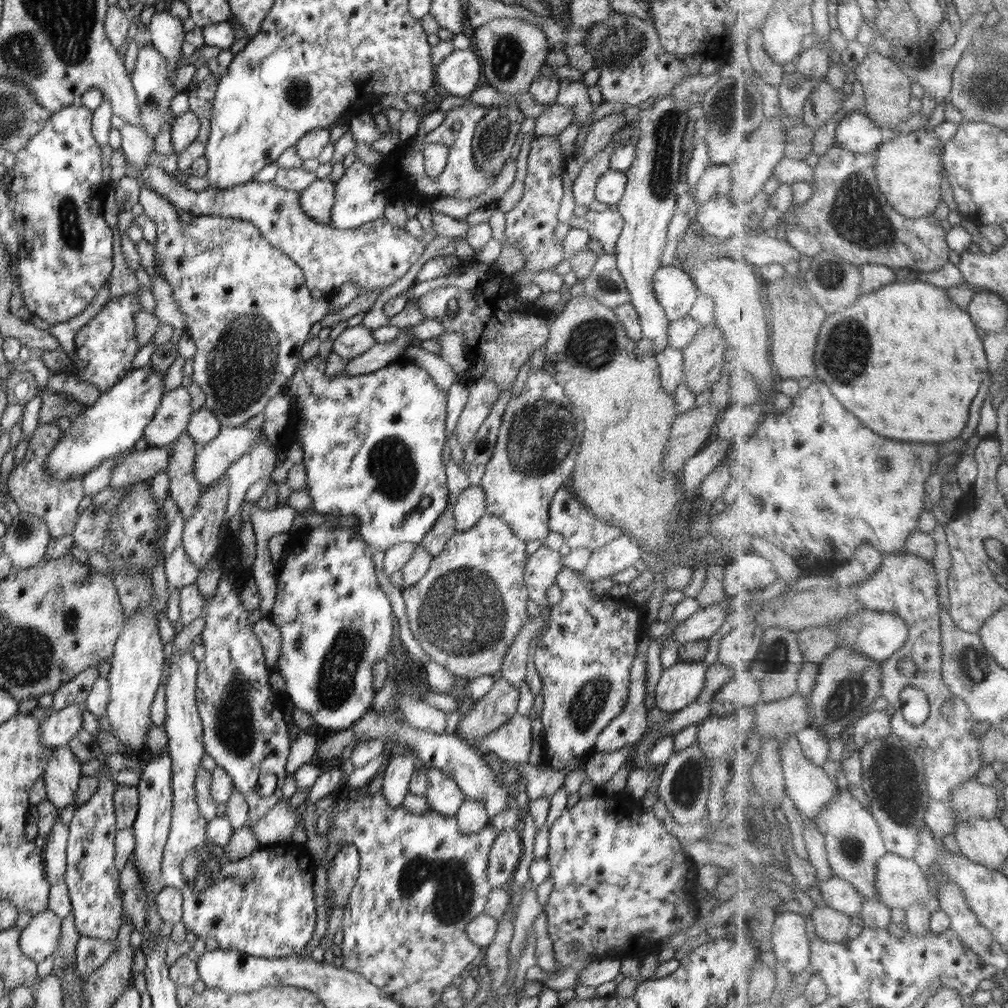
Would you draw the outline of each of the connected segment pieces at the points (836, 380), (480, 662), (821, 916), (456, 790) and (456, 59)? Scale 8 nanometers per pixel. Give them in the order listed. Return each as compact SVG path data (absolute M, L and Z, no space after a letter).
M923 276L917 281L896 281L891 285L873 292L870 296L864 294L859 300L860 302L858 302L856 306L830 315L826 324L824 324L816 353L817 379L824 380L824 382L832 386L831 389L834 390L834 394L837 398L840 398L840 401L845 406L848 406L848 410L852 410L856 416L860 416L861 421L864 422L868 428L876 430L876 432L882 434L882 436L888 436L888 438L906 442L941 444L954 440L955 438L960 438L960 436L964 434L964 430L968 428L972 402L974 402L974 398L978 396L984 378L992 372L985 340L982 339L978 328L976 328L976 321L974 322L975 318L969 311L960 308L960 306L948 296L947 289L928 283Z
M484 516L470 530L456 531L448 539L446 546L437 554L431 562L428 572L418 581L414 586L405 587L403 592L404 603L406 604L406 616L408 623L410 623L410 630L420 643L420 646L427 655L434 660L438 665L444 666L452 675L464 678L475 679L481 676L493 677L498 671L501 670L504 657L508 653L508 649L512 647L516 635L520 633L520 629L524 627L526 619L528 619L528 612L526 611L526 603L528 602L529 595L524 586L524 566L526 566L526 542L520 540L510 526L506 524L501 518L497 516Z
M828 904L816 906L812 910L812 918L818 936L834 942L844 942L848 939L850 928L854 926L849 914L840 912Z
M428 767L425 806L440 816L456 816L462 806L465 794L449 776L437 768Z
M455 50L436 68L436 82L444 92L459 97L472 94L481 83L481 63L474 51Z

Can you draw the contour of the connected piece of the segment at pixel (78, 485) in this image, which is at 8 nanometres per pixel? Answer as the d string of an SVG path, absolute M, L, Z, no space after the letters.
M56 420L39 425L28 441L24 458L11 471L7 482L9 495L21 512L27 512L31 516L41 518L46 523L51 538L68 536L74 532L80 515L78 506L85 496L83 476L73 476L60 480L53 477L48 471L43 471L49 454L54 450L58 438L63 433L56 425Z

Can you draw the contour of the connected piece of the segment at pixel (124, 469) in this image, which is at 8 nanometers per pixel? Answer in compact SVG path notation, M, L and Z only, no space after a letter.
M148 446L145 450L130 451L113 468L108 487L114 490L149 480L157 472L167 470L171 457L171 448Z

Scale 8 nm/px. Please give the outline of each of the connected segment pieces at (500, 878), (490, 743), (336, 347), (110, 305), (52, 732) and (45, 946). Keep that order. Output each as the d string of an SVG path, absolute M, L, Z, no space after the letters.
M519 829L500 832L489 852L486 880L493 888L502 888L514 875L523 854Z
M516 712L508 723L480 739L474 748L482 754L494 754L500 760L515 766L528 762L534 737L529 717Z
M363 324L346 327L346 329L333 340L333 352L343 359L353 359L367 350L370 350L377 342L374 339L373 330L364 327Z
M127 293L110 299L89 323L75 335L75 352L72 356L75 372L80 380L94 384L101 394L110 390L126 373L132 369L132 360L139 351L136 341L136 313L141 304L136 294Z
M80 704L68 705L45 715L40 722L40 740L44 746L69 746L70 740L83 728L84 708Z
M51 910L36 913L21 930L20 950L35 964L48 958L58 948L61 937L61 918Z

